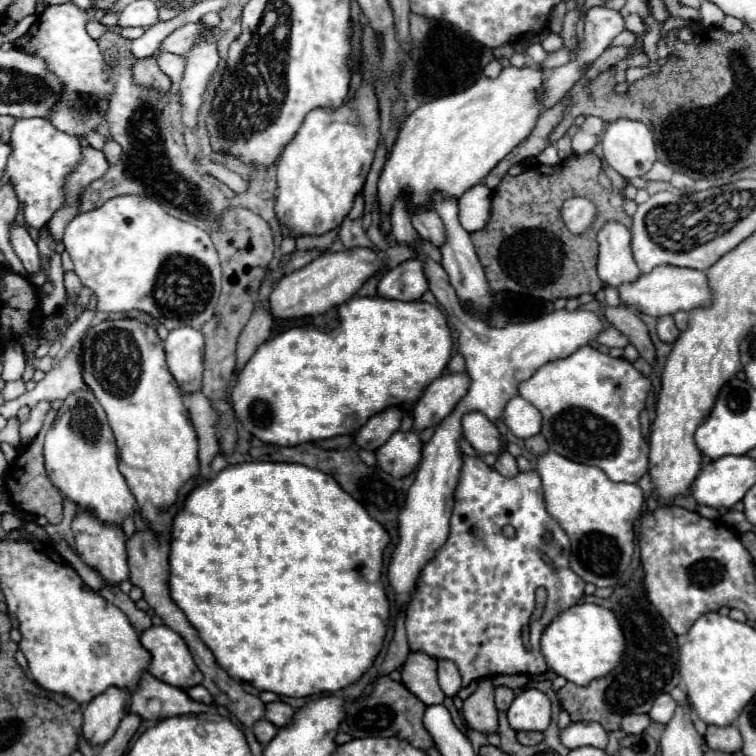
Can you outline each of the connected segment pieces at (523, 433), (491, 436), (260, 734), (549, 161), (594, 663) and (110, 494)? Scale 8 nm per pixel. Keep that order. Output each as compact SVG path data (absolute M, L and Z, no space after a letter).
M512 396L504 408L504 422L518 438L530 438L540 432L540 412L520 396Z
M482 412L462 416L462 434L480 454L498 454L502 450L498 428Z
M258 720L252 730L254 730L256 738L260 740L260 744L268 744L272 740L272 736L276 736L276 732L278 732L278 728L274 724L270 724L268 720Z
M548 146L546 150L542 150L542 152L536 156L536 160L538 160L540 164L546 164L546 166L556 166L556 164L560 162L558 152L556 152L554 146Z
M582 602L560 612L546 626L540 648L552 672L584 686L600 676L606 676L620 662L620 652L624 652L624 636L620 636L620 624L616 624L616 616L612 616L610 608Z
M90 388L72 392L54 418L46 434L44 458L48 478L60 492L76 502L80 508L90 510L106 524L122 524L134 512L136 498L132 496L124 476L118 470L118 450L114 434L108 426L106 414Z

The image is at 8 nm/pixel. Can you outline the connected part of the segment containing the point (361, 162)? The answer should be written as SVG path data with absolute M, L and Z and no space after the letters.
M362 82L354 98L350 98L338 110L326 108L310 110L296 136L284 146L284 152L278 162L276 216L280 216L280 224L284 224L284 236L320 234L338 228L342 220L348 216L354 196L362 190L366 182L378 142L380 142L380 108L378 96L374 88L370 88L370 82Z

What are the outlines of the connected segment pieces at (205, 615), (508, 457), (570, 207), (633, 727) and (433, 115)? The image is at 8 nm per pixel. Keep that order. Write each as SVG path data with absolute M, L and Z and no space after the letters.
M240 462L226 466L206 484L196 486L184 500L180 512L172 522L170 540L170 578L168 590L174 604L186 614L188 622L196 628L200 640L212 650L216 664L228 672L234 680L250 682L260 692L270 690L284 696L304 698L318 696L324 692L338 692L352 682L356 682L378 656L386 626L388 626L388 598L380 582L382 554L390 542L386 530L368 516L368 512L348 494L338 482L316 468L304 464L284 464L284 462Z
M502 452L494 464L494 468L502 474L502 476L516 476L518 468L516 468L516 458L510 452Z
M570 198L562 206L562 216L564 216L564 222L566 222L568 230L572 230L574 234L580 234L596 218L596 208L592 208L590 200Z
M626 714L620 722L620 730L624 730L626 734L642 734L646 728L650 726L650 718L648 714L640 716L640 714Z
M506 66L498 78L480 76L466 90L430 100L416 108L404 120L380 174L378 202L382 208L382 230L388 232L384 212L388 212L388 204L396 200L396 192L400 192L404 184L416 192L416 208L430 206L428 192L432 192L432 188L460 198L468 188L480 184L536 126L542 112L540 94L544 80L546 76L540 66Z

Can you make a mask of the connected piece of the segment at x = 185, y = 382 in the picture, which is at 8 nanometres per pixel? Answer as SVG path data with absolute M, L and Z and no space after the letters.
M180 326L170 330L164 340L166 362L182 392L196 392L202 388L202 360L204 360L204 336L192 326Z

